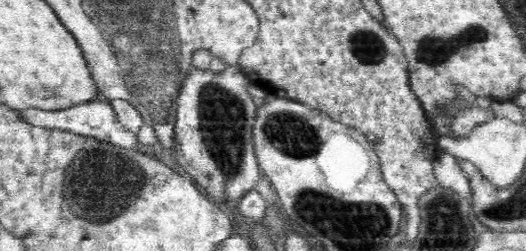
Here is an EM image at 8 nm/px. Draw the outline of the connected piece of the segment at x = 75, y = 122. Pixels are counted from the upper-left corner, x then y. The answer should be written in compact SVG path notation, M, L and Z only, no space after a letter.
M96 99L88 104L76 105L60 112L47 112L38 108L28 108L17 110L17 113L26 123L31 123L32 125L72 132L79 136L90 136L94 140L114 145L116 148L130 149L131 151L140 149L137 134L132 133L119 122L109 100L101 101Z

